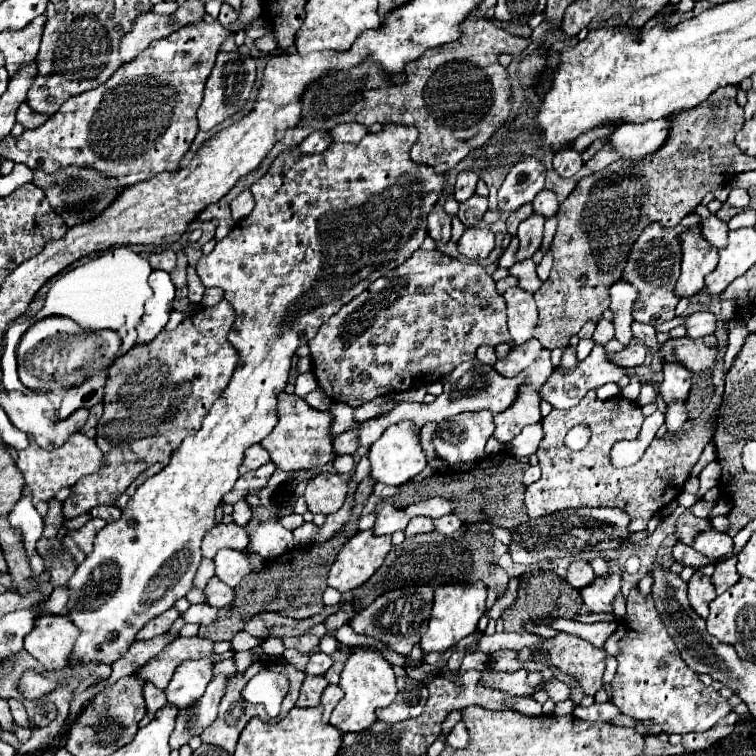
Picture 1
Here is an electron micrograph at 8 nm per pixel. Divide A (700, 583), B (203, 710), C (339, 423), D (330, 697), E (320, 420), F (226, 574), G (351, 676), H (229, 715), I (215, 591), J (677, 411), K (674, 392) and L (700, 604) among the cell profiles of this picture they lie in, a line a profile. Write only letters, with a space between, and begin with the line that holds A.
A L
B
C
D
E
F
G
H
I
J
K

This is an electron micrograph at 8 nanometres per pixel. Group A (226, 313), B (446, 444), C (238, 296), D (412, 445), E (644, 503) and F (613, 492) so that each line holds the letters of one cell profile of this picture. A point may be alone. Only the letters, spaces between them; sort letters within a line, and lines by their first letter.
A
B
C
D
E F

